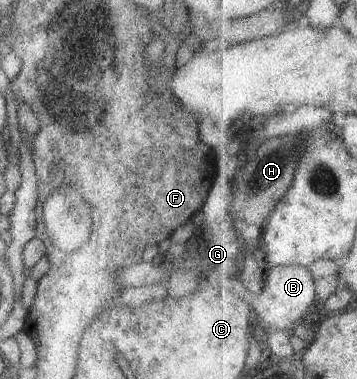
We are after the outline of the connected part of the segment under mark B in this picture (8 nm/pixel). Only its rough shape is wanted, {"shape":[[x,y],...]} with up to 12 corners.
{"shape":[[278,265],[260,295],[240,287],[261,325],[292,334],[317,299],[307,266]]}

